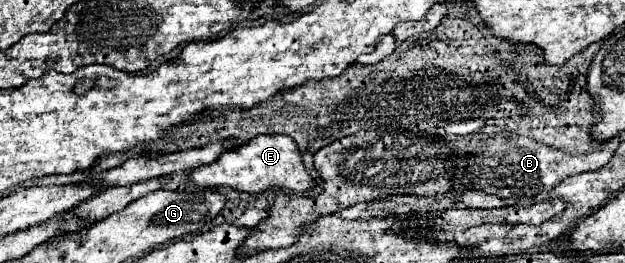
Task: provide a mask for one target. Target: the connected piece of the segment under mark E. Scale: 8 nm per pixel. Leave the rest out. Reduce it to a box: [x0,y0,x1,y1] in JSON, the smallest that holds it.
[186,134,314,194]

